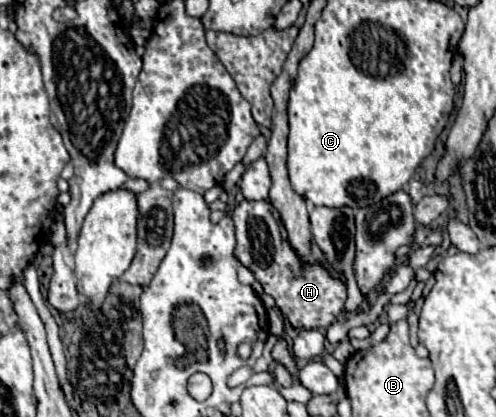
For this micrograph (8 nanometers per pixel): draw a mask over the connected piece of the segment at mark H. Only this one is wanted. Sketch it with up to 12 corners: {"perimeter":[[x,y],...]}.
{"perimeter":[[268,201],[232,211],[236,259],[296,329],[340,319],[346,285],[298,261]]}

